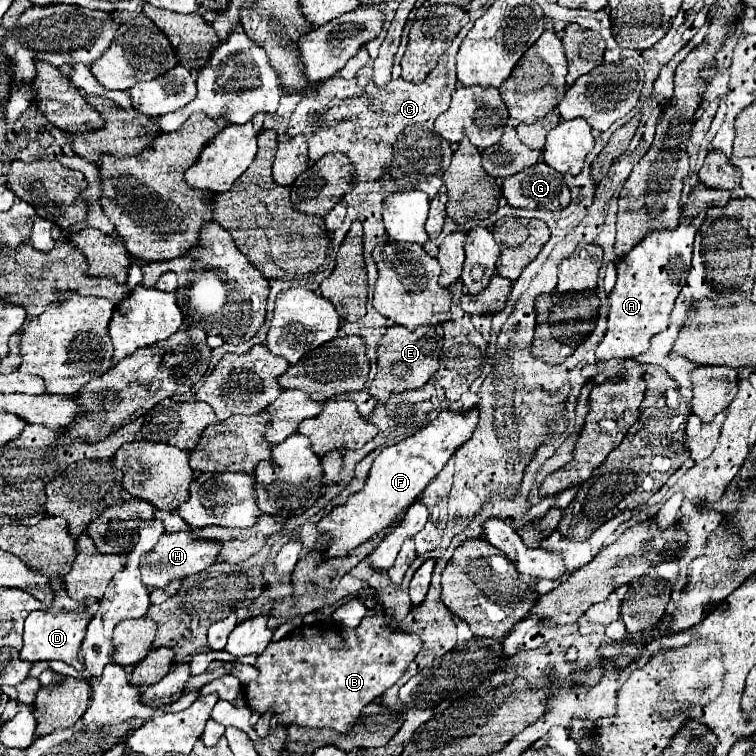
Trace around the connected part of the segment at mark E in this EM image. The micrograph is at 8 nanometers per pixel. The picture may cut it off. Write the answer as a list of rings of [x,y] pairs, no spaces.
[[[396,325],[386,329],[386,335],[382,337],[378,349],[378,373],[368,393],[378,403],[384,405],[392,393],[404,393],[424,387],[430,381],[430,377],[438,371],[440,351],[442,351],[442,337],[436,333],[434,327],[418,327],[416,331],[408,331]]]

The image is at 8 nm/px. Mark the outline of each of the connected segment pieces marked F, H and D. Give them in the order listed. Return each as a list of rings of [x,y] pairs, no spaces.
[[[476,407],[468,411],[444,409],[432,423],[428,423],[416,435],[400,441],[398,445],[382,449],[382,453],[374,459],[364,489],[354,493],[346,501],[346,505],[334,507],[334,511],[318,523],[320,533],[332,537],[330,547],[326,551],[326,559],[348,555],[352,549],[356,549],[376,533],[386,531],[394,519],[400,519],[406,513],[406,509],[418,499],[418,495],[426,489],[426,485],[442,471],[452,453],[472,437],[476,425]]]
[[[172,533],[172,535],[162,535],[160,541],[156,543],[156,547],[146,553],[146,557],[142,557],[142,581],[148,587],[166,587],[172,581],[180,581],[186,579],[190,575],[196,575],[204,569],[208,569],[212,563],[218,561],[220,555],[220,543],[212,541],[212,539],[198,539],[192,533]]]
[[[34,611],[26,617],[24,625],[24,647],[20,651],[20,659],[24,661],[64,661],[78,671],[84,671],[84,661],[78,659],[82,639],[86,635],[88,619],[80,611],[62,611],[62,613],[50,613],[50,611]]]

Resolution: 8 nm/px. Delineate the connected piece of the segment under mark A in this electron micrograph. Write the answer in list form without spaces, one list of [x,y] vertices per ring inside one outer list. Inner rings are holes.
[[[680,225],[676,231],[656,231],[642,239],[628,255],[618,261],[618,279],[610,293],[608,331],[596,349],[596,357],[600,361],[640,355],[648,349],[650,337],[668,327],[674,301],[686,285],[694,237],[694,225]]]

